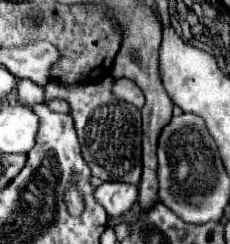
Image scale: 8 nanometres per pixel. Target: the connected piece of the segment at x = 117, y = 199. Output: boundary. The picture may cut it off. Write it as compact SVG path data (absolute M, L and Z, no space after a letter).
M106 182L94 190L94 198L100 202L100 206L104 206L110 218L120 218L134 206L138 198L138 188L122 182Z

